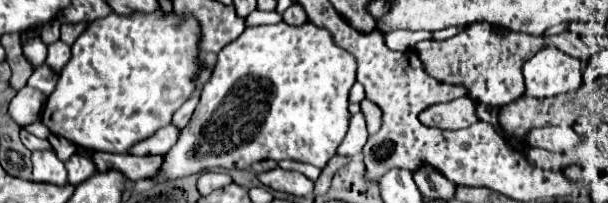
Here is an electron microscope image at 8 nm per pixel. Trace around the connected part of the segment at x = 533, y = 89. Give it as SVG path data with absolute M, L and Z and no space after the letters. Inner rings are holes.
M553 47L541 48L523 66L525 96L549 98L581 88L581 66L579 60L559 52ZM545 58L545 64L543 64Z

